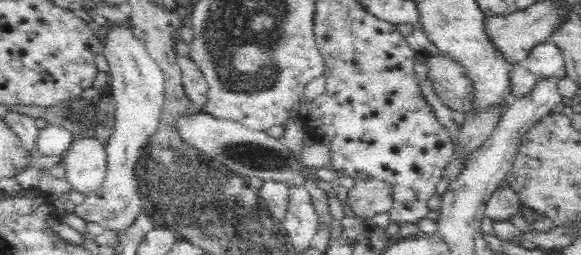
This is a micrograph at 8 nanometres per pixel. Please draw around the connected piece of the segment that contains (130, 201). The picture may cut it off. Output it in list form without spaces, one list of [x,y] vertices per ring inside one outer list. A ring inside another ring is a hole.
[[[118,25],[108,35],[106,59],[110,63],[108,77],[114,87],[115,101],[114,131],[106,141],[107,168],[100,189],[89,193],[83,203],[75,205],[74,212],[86,222],[97,223],[104,230],[114,231],[122,237],[136,217],[142,213],[140,190],[136,184],[136,165],[144,155],[144,145],[160,128],[160,117],[164,101],[165,75],[160,66],[148,55],[143,41],[138,41],[130,31],[132,25]]]

